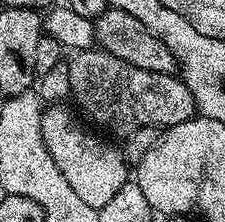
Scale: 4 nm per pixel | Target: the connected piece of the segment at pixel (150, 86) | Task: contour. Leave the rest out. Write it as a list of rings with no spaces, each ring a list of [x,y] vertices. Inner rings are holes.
[[[100,50],[78,51],[73,57],[68,61],[72,99],[77,99],[78,106],[98,124],[96,127],[106,128],[110,137],[128,138],[141,127],[167,129],[192,120],[197,112],[195,98],[180,75],[139,70],[139,66],[131,66],[131,62]]]

